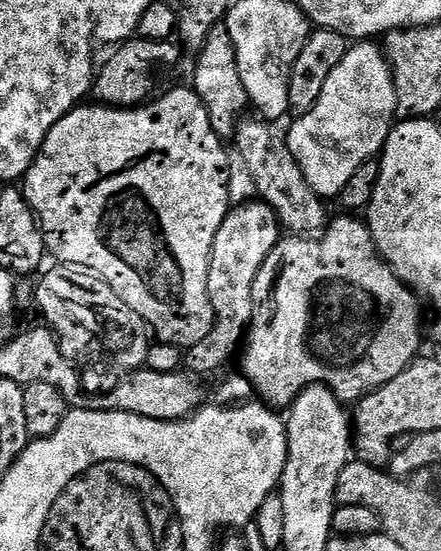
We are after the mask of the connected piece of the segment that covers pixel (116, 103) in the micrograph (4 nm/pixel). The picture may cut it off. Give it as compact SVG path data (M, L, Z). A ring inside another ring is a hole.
M141 37L127 39L125 43L111 51L114 52L111 53L110 60L103 67L101 64L97 68L92 95L93 98L98 98L95 100L99 104L119 109L129 109L145 104L155 94L154 82L157 81L158 75L172 70L181 61L183 55L177 42L161 43Z

